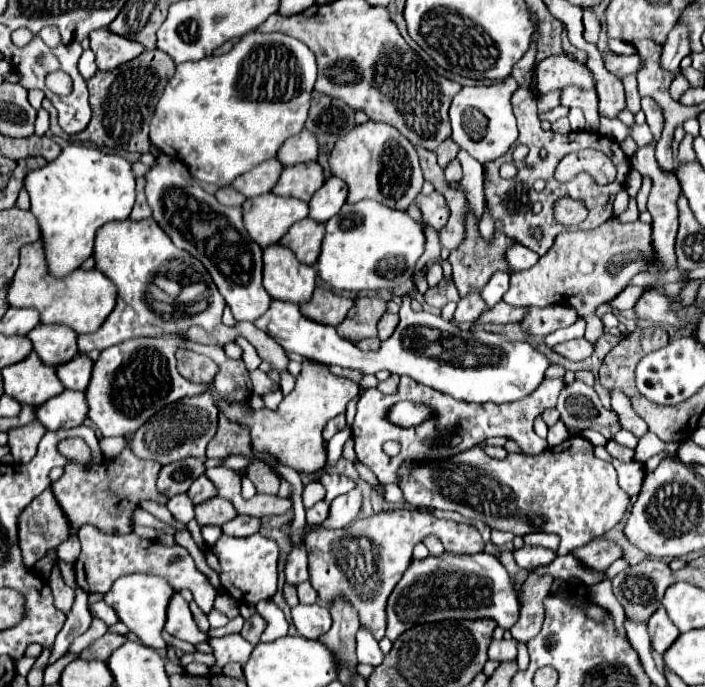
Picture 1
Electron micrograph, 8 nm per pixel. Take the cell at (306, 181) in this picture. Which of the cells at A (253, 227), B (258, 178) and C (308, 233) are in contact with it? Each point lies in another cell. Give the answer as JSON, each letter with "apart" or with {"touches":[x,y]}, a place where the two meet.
{"A":{"touches":[290,196]},"B":{"touches":[278,178]},"C":"apart"}

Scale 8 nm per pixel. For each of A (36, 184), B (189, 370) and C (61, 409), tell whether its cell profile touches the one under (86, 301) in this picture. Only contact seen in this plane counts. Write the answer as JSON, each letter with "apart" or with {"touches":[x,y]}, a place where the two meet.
{"A":{"touches":[48,266]},"B":"apart","C":"apart"}

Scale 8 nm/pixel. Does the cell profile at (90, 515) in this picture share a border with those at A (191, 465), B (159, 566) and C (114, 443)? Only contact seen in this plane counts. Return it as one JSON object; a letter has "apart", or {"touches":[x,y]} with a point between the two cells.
{"A":{"touches":[157,485]},"B":{"touches":[102,529]},"C":{"touches":[117,455]}}

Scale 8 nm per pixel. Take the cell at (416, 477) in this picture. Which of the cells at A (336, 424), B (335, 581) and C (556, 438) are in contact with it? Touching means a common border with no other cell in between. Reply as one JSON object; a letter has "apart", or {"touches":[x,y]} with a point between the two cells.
{"A":"apart","B":{"touches":[415,507]},"C":{"touches":[561,443]}}

